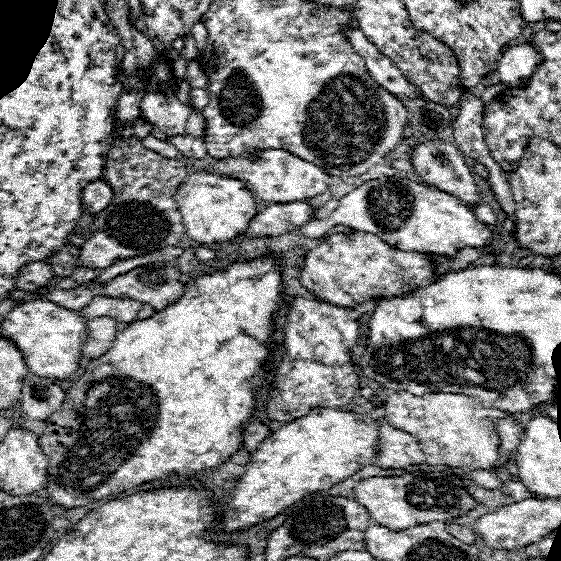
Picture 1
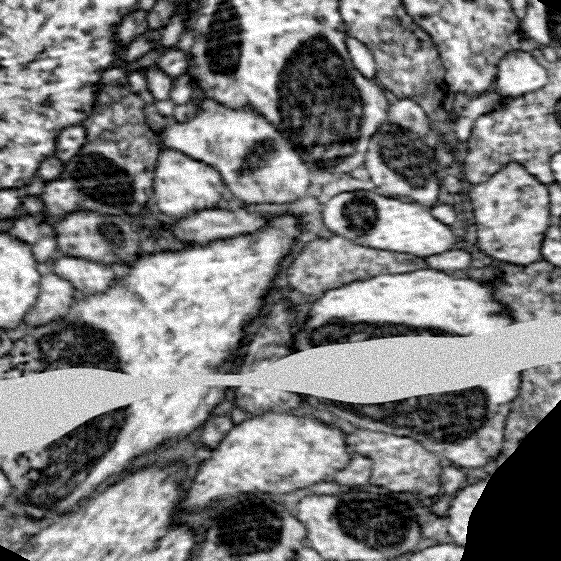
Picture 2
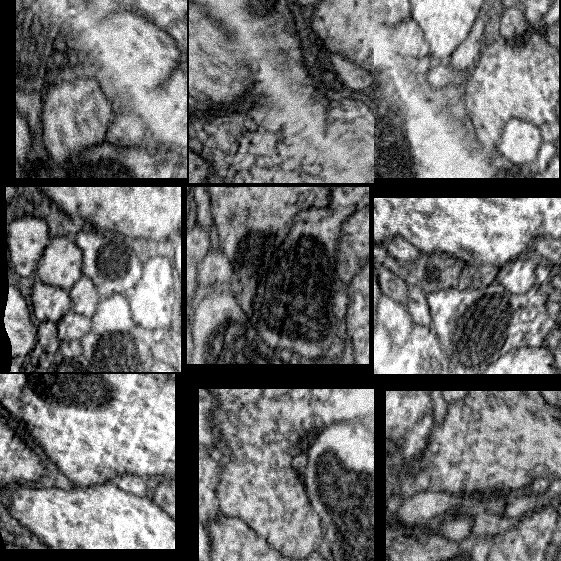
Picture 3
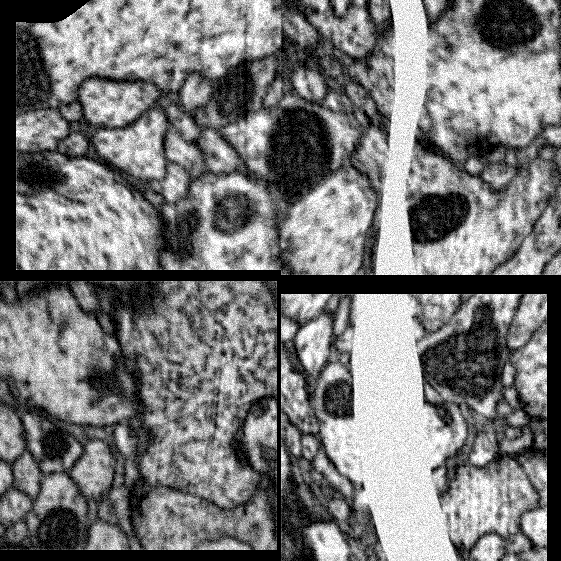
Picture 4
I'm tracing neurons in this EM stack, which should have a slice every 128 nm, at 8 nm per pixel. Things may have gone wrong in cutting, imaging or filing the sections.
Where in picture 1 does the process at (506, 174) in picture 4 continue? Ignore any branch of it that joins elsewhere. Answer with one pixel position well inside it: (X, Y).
(200, 100)

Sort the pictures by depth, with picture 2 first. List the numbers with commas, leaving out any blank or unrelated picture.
2, 1, 3, 4

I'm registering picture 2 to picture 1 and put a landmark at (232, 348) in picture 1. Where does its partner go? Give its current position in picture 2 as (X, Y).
(193, 337)

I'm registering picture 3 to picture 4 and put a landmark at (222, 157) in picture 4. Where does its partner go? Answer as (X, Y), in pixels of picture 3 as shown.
(423, 322)

